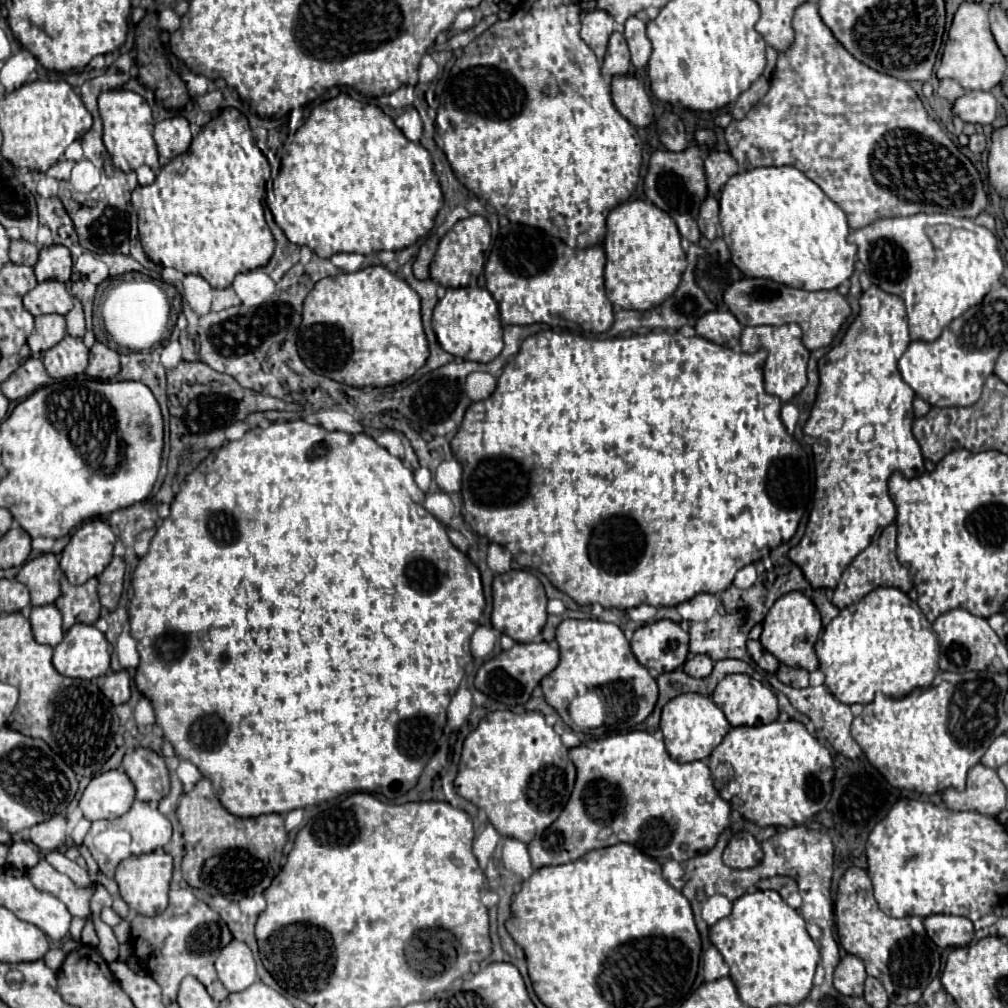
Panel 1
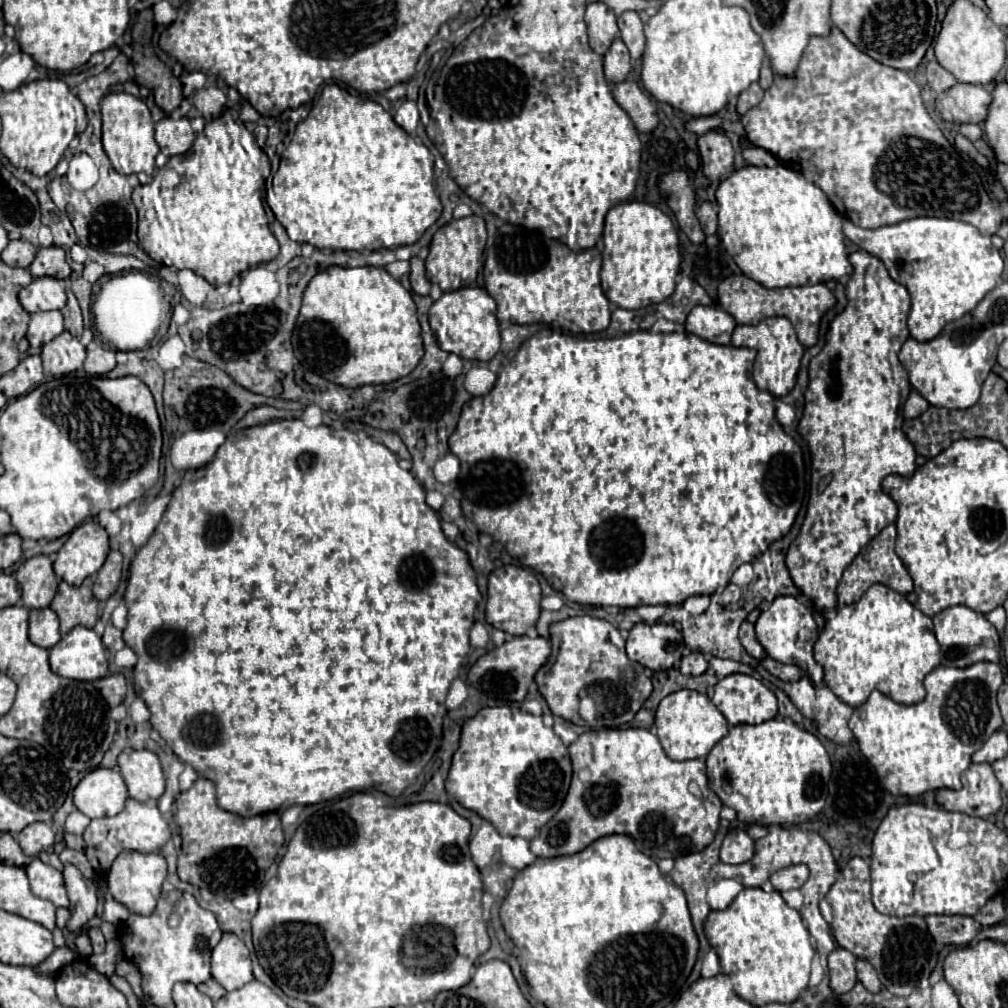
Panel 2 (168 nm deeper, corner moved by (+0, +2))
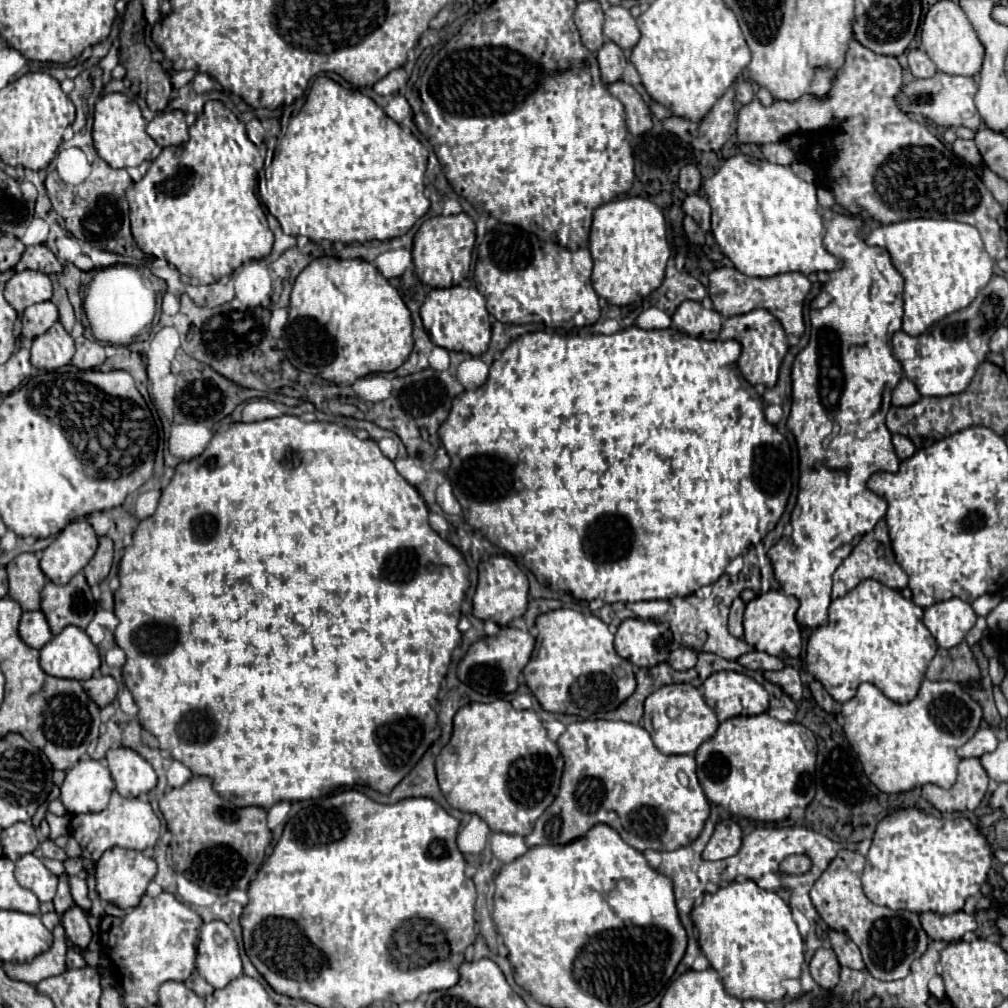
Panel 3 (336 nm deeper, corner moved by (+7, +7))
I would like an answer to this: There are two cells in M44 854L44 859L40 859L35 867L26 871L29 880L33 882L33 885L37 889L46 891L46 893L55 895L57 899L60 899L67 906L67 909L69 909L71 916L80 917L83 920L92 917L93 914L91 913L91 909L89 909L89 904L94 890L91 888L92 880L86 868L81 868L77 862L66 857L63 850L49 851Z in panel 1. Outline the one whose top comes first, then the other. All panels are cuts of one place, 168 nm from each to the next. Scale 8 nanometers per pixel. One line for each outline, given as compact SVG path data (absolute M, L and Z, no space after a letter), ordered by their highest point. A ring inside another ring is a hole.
M63 850L49 851L44 854L44 859L46 859L54 869L57 869L59 873L63 873L63 875L67 875L78 887L92 885L92 880L86 868L81 868L77 862L66 857Z
M43 858L26 873L37 889L60 899L69 909L71 916L80 917L83 920L93 916L89 909L91 897L94 894L91 886L78 887L67 875L59 873Z

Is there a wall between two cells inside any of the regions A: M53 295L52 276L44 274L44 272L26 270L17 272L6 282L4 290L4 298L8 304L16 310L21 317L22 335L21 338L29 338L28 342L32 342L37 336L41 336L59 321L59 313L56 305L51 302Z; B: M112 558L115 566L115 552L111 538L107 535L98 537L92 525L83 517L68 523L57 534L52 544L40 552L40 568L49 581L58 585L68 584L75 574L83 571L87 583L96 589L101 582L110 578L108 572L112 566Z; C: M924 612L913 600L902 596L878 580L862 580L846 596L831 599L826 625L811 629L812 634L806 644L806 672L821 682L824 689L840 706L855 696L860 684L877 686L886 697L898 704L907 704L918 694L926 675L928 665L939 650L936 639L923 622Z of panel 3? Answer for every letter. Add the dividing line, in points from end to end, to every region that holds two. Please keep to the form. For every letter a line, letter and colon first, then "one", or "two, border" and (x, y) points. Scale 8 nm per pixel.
A: two, border (50, 301), (32, 303), (20, 316)
B: two, border (99, 537), (95, 553), (83, 570)
C: one

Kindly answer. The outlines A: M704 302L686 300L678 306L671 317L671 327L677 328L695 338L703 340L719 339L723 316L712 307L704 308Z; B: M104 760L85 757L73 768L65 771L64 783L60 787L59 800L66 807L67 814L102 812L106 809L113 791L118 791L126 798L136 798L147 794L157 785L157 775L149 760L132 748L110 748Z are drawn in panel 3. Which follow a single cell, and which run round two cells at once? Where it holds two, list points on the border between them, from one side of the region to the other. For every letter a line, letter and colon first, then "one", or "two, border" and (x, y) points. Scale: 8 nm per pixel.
A: one
B: two, border (104, 760), (110, 772), (115, 790)

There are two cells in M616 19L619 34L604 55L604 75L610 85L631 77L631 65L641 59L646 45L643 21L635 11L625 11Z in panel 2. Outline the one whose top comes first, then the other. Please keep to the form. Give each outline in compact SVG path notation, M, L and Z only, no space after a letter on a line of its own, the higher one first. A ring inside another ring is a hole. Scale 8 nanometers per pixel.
M625 11L616 16L617 26L619 28L618 37L627 46L630 53L630 59L637 62L641 59L645 51L646 39L643 34L643 21L635 11Z
M616 37L604 55L604 75L608 84L612 85L628 80L631 77L629 75L631 65L634 65L634 61L630 59L627 46L620 37Z

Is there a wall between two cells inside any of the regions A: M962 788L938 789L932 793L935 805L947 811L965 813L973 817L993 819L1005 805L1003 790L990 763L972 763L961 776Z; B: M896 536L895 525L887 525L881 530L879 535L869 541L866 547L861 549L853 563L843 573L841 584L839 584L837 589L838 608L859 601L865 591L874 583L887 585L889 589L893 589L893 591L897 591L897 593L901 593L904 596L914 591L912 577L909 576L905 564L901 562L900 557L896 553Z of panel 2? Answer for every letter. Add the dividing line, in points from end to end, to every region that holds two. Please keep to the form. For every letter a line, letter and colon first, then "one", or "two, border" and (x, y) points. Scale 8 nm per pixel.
A: one
B: one

